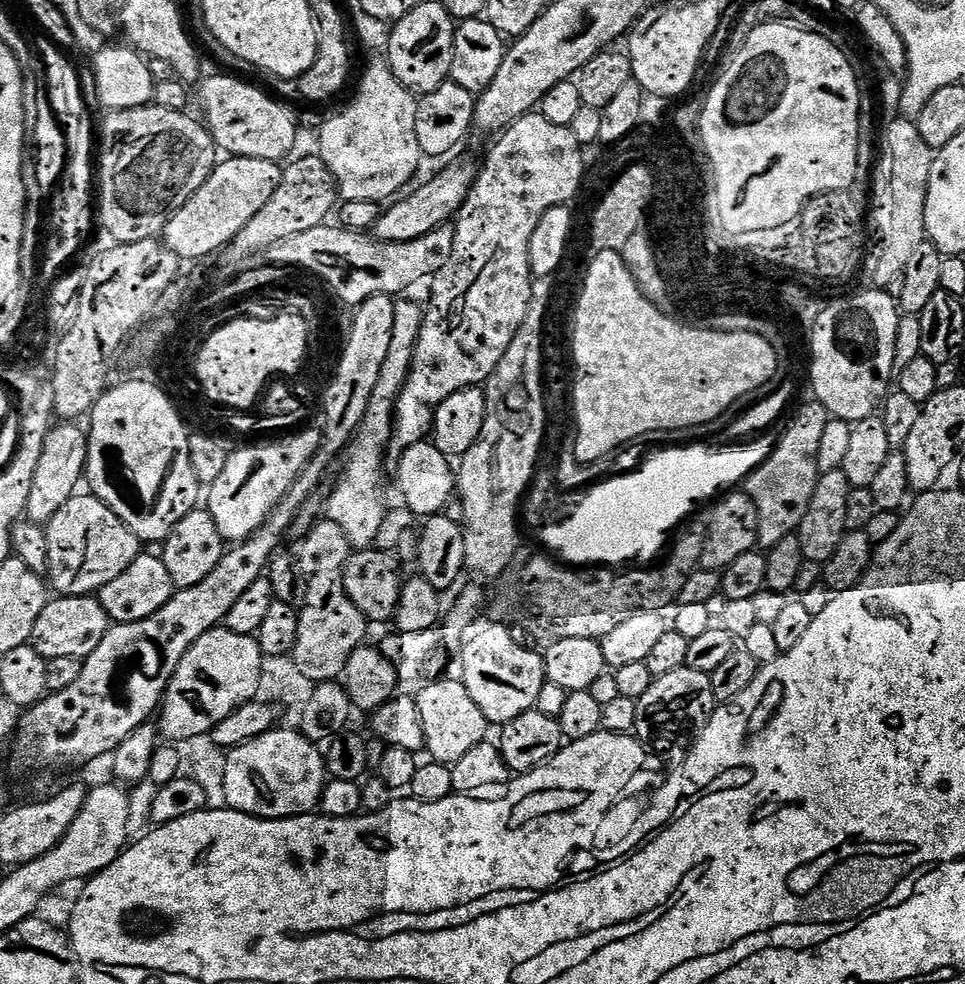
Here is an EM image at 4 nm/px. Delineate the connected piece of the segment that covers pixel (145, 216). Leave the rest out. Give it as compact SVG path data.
M157 106L109 111L104 120L104 153L98 156L98 220L113 236L117 245L137 244L159 237L168 224L169 215L176 212L210 178L218 163L218 149L207 127L187 111L175 112Z

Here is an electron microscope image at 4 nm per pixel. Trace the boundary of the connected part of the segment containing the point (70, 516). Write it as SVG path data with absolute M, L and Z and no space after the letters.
M77 494L58 510L46 525L49 564L47 579L60 596L91 596L106 582L114 582L130 562L142 554L142 542L126 527L122 518L97 496Z

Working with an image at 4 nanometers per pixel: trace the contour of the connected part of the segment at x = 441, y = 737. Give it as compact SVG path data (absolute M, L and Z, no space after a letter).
M459 679L436 680L420 693L415 693L414 699L422 718L426 752L433 761L451 766L462 758L462 754L485 743L487 736L484 735L490 731L488 719L482 710L478 710L474 698L470 698L466 686Z

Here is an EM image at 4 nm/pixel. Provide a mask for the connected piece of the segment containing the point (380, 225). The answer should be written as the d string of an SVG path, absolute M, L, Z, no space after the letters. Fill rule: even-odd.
M456 160L453 164L446 165L425 188L413 187L407 195L400 198L405 198L405 200L397 199L395 203L388 206L393 206L393 208L385 207L381 211L374 229L376 239L386 242L410 242L414 238L422 238L435 228L449 223L460 211L460 207L468 201L468 195L476 181L477 171L477 161Z

